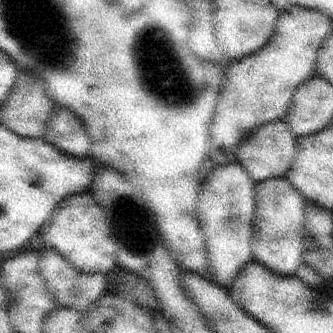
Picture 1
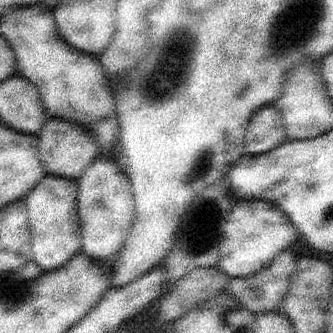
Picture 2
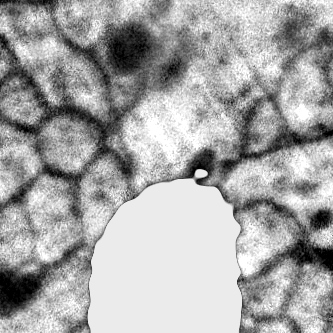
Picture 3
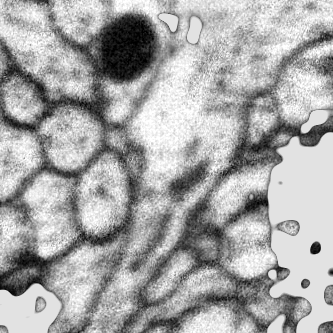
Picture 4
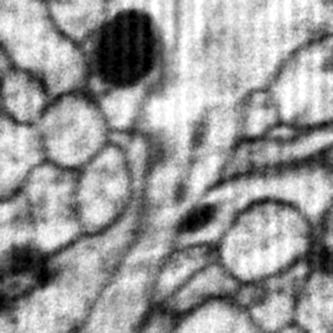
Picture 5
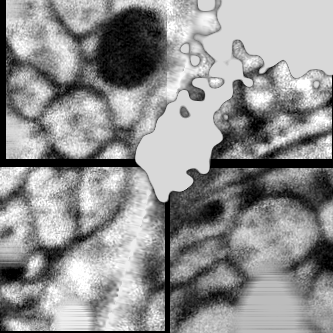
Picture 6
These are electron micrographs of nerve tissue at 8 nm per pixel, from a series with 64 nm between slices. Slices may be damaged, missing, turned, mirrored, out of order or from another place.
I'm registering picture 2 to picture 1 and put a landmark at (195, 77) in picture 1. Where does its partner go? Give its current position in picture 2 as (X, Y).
(137, 77)

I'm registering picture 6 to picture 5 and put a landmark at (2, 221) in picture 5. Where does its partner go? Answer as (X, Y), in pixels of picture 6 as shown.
(0, 225)

